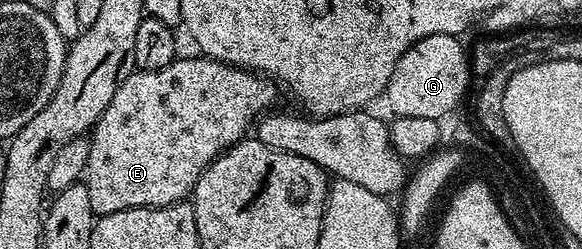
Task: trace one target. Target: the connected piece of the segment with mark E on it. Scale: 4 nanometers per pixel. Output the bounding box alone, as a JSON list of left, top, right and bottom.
[87,57,279,217]

